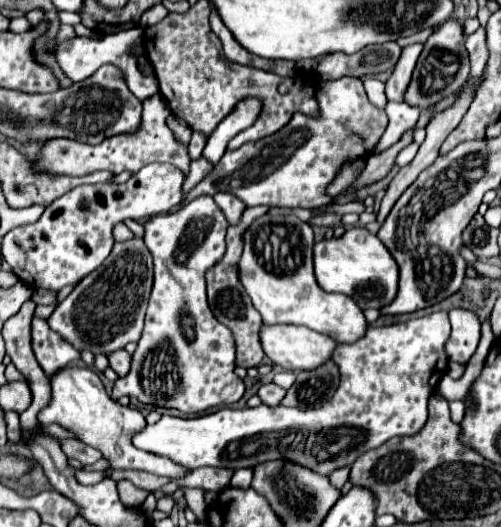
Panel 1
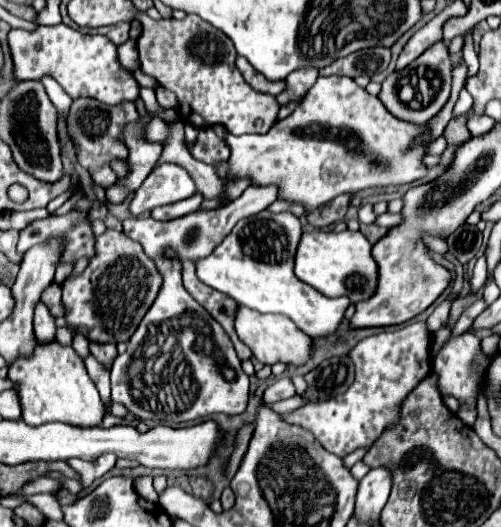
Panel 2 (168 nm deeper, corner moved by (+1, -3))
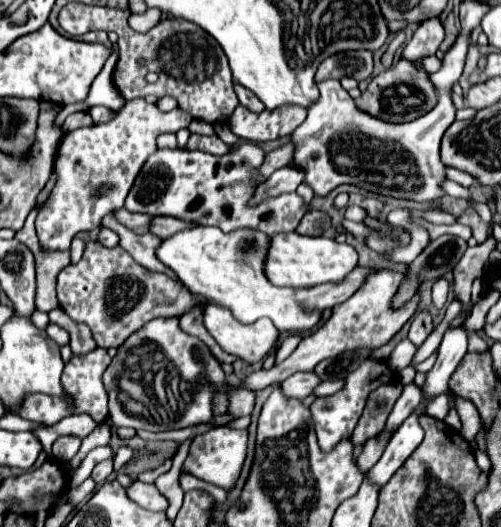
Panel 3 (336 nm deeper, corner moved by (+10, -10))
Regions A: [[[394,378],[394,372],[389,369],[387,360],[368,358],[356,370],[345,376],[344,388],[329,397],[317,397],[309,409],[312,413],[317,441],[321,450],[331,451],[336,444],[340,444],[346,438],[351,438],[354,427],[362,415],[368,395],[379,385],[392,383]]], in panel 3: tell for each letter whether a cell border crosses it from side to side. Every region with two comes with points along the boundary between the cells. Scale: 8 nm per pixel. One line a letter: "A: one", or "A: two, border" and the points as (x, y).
A: one

